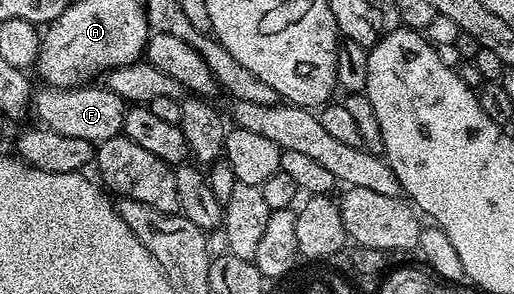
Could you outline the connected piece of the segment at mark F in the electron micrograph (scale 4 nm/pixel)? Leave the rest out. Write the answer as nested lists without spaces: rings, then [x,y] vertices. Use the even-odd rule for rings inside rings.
[[[97,84],[76,88],[43,87],[32,98],[32,112],[50,131],[72,138],[84,138],[93,144],[121,135],[126,102],[114,91]]]

